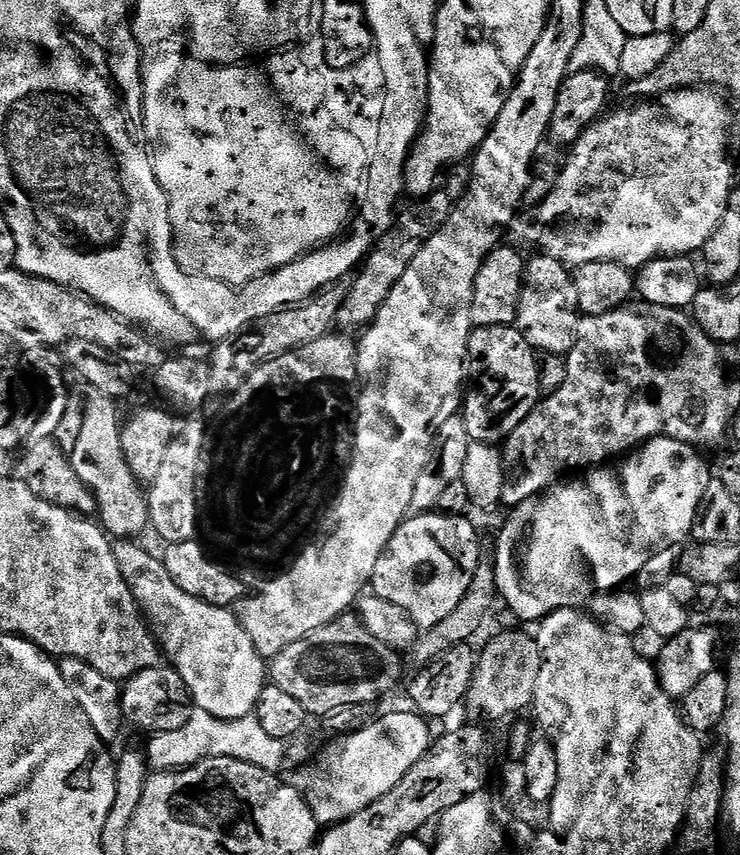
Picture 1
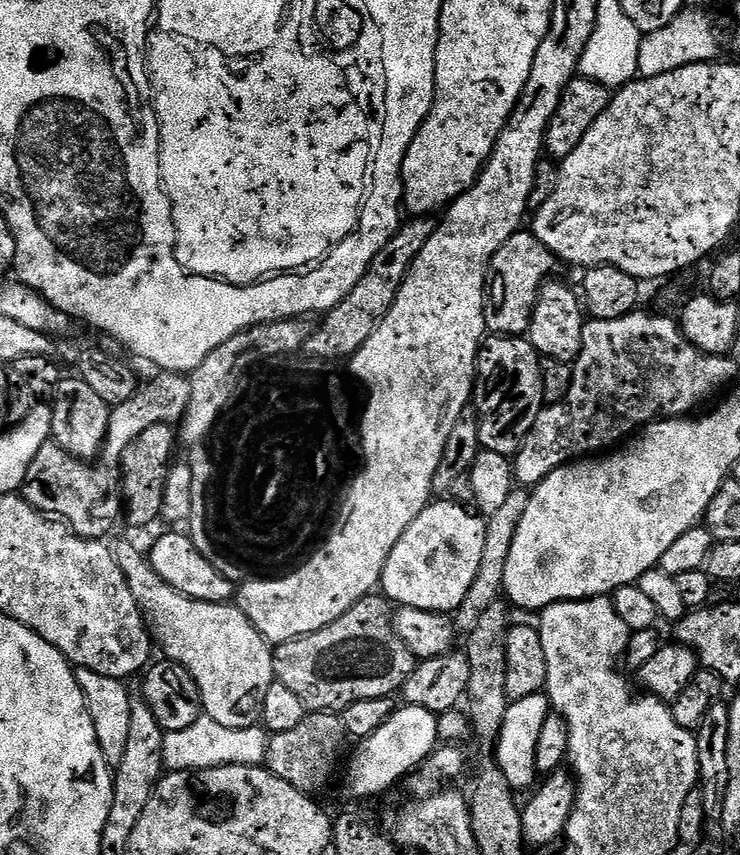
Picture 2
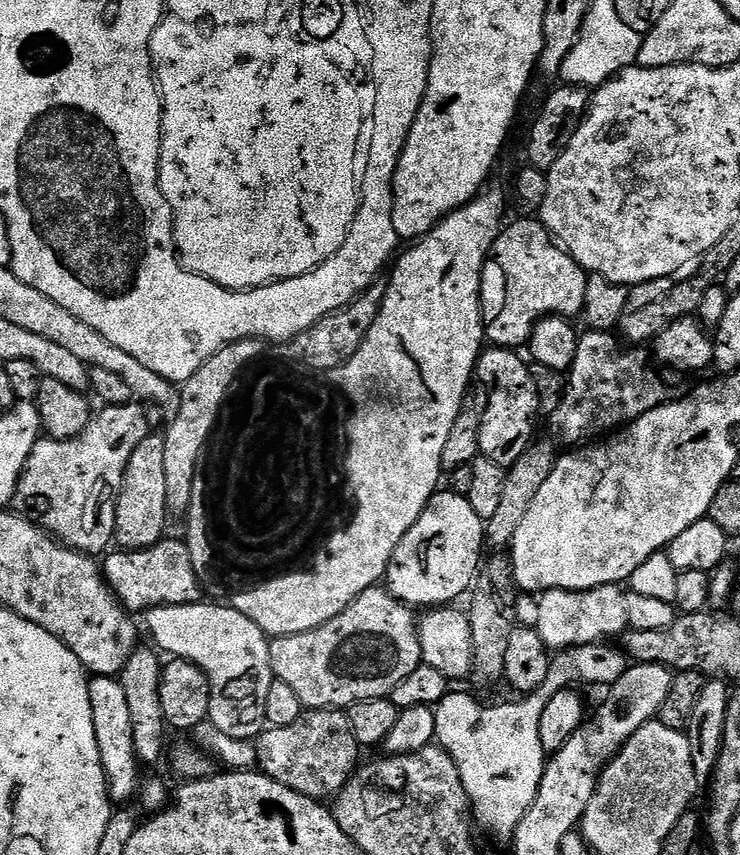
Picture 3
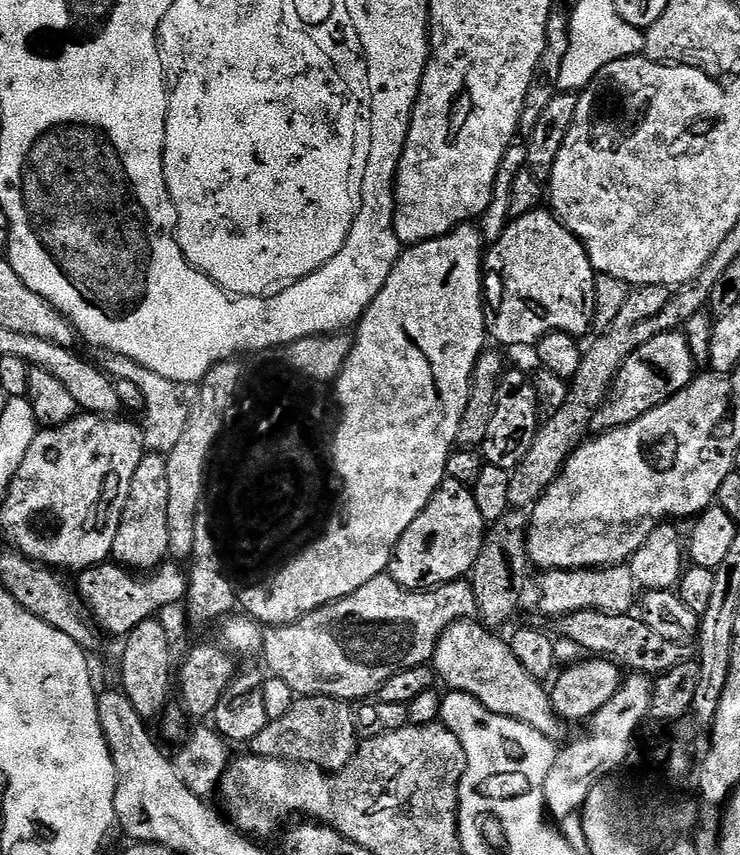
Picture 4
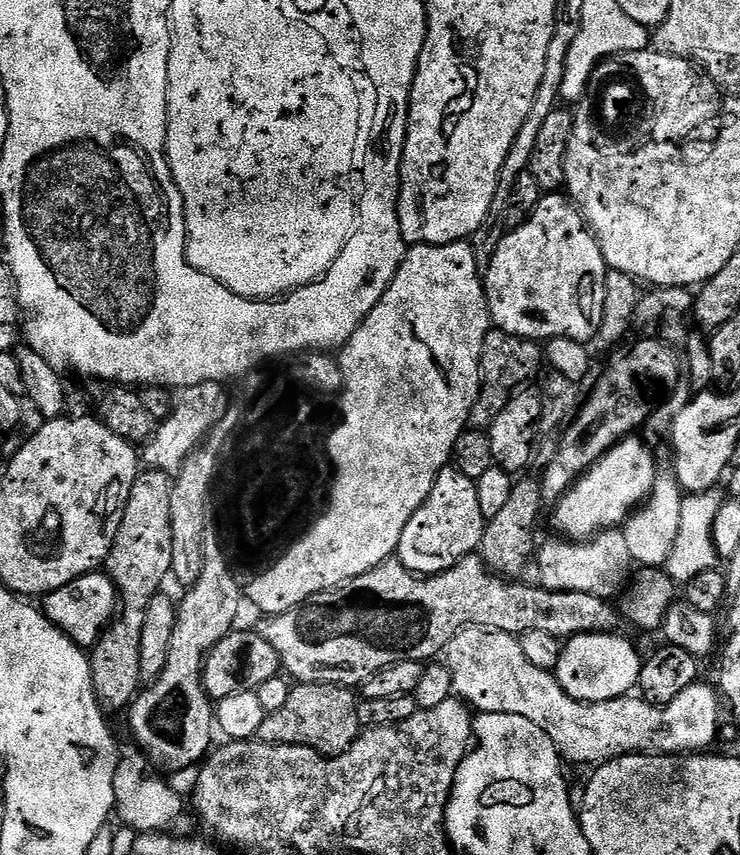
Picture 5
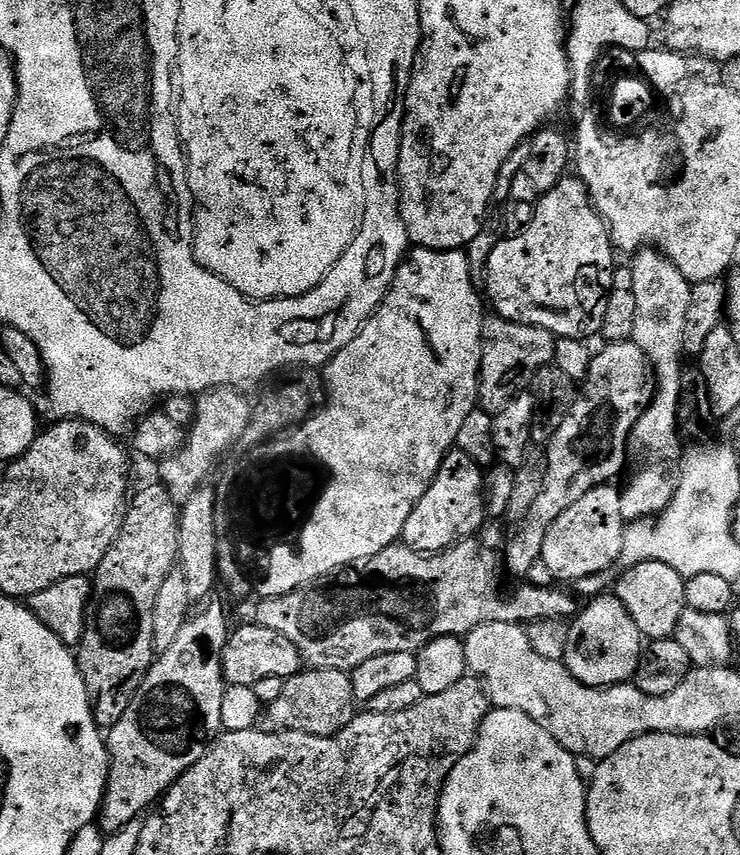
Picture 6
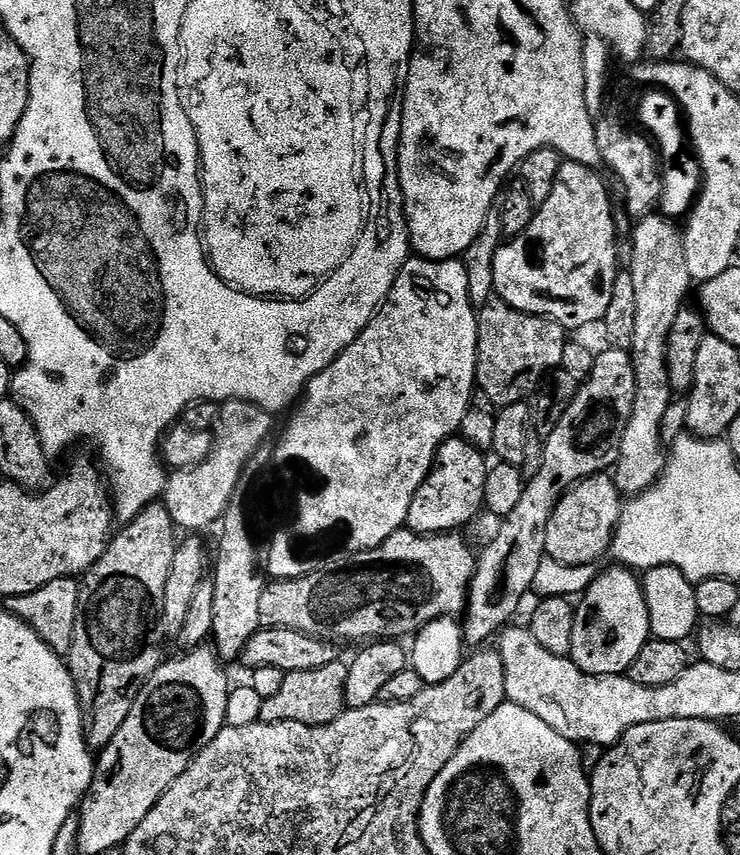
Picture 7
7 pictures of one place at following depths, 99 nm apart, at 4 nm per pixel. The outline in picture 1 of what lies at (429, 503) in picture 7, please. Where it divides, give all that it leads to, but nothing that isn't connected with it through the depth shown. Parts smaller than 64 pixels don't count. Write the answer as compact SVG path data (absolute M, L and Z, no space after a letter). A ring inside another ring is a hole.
M439 510L409 515L390 538L382 558L378 558L378 566L374 566L371 591L378 598L400 606L417 629L438 626L470 590L482 553L480 536L468 519L467 515L447 515Z

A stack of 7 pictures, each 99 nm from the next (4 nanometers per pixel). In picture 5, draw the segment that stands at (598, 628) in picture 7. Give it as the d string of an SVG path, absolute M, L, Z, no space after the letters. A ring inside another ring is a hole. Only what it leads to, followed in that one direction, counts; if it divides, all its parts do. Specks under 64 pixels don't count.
M619 631L587 632L567 637L566 643L561 647L554 675L556 681L562 686L562 690L566 690L566 694L570 694L570 698L593 704L594 702L613 700L619 696L627 696L637 691L640 683L642 656L636 653L635 646L626 637L620 635Z

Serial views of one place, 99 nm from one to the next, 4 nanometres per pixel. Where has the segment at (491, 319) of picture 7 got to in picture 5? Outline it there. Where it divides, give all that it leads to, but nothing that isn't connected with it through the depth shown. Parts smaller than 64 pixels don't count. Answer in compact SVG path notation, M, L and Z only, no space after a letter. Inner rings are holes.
M490 330L482 342L480 355L480 393L468 416L471 427L487 430L492 427L494 418L506 406L506 402L536 371L542 368L542 348L537 341L523 340L521 336Z

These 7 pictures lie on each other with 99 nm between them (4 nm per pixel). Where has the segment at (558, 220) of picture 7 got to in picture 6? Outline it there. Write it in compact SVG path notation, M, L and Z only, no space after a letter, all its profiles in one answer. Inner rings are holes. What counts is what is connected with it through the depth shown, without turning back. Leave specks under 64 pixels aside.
M575 175L564 176L554 190L543 193L537 199L532 219L520 230L509 240L497 239L490 254L486 285L488 296L496 307L493 308L495 315L510 322L538 326L557 338L565 336L587 341L588 336L599 337L606 318L608 293L612 291L614 241L588 196L588 187Z

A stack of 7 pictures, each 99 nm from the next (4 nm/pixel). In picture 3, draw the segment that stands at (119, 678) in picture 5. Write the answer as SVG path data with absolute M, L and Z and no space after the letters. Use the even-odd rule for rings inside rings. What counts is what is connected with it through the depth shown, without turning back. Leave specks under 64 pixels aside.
M153 434L142 440L130 456L116 511L117 545L128 550L149 548L165 539L170 513L166 502L166 444L163 435Z

